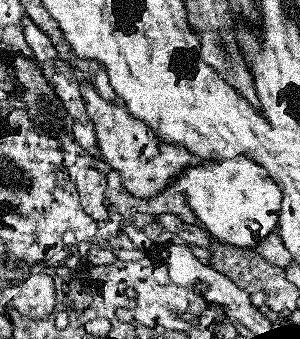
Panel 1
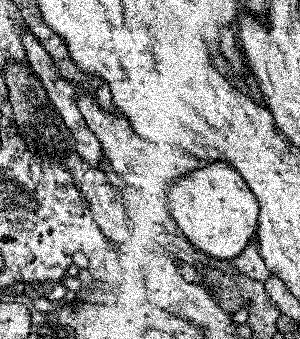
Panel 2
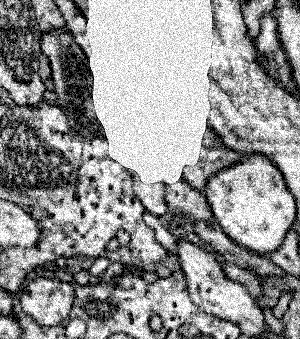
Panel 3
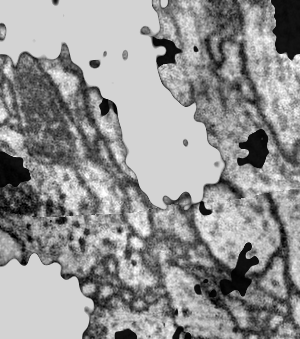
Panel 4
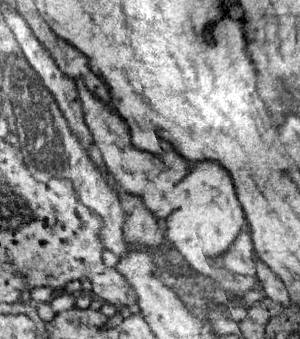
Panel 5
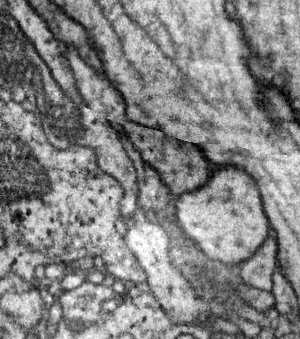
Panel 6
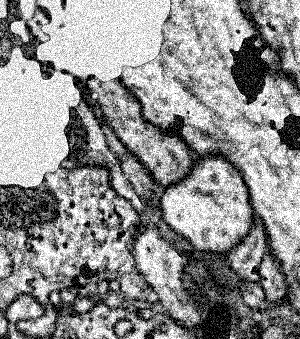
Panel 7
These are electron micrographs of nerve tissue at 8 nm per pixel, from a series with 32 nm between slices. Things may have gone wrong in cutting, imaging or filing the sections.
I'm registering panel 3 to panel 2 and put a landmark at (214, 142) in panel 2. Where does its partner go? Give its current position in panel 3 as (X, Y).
(253, 139)

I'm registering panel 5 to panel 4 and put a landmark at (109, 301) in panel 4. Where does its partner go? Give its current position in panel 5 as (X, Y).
(85, 314)

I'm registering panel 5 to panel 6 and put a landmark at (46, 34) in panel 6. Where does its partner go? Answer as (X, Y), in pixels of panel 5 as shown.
(54, 65)

